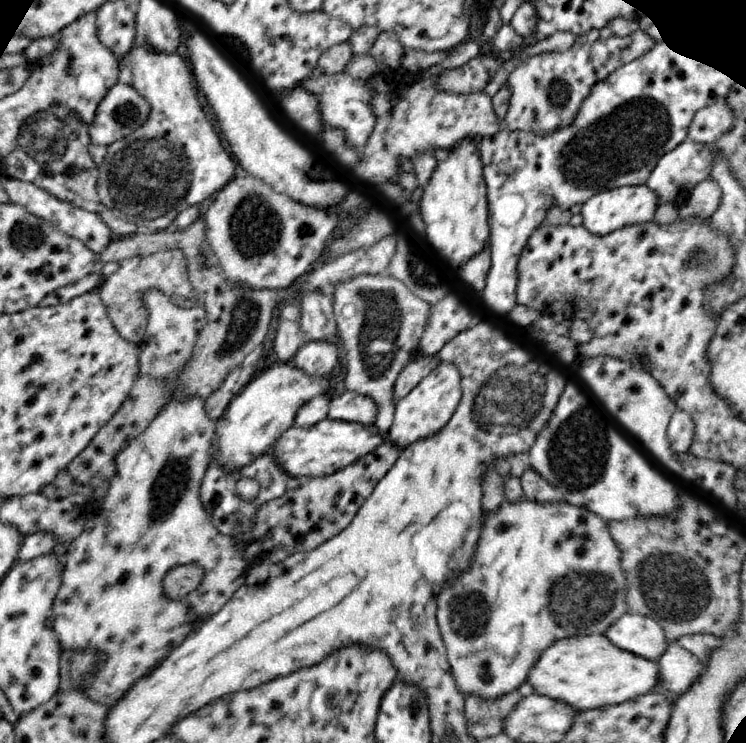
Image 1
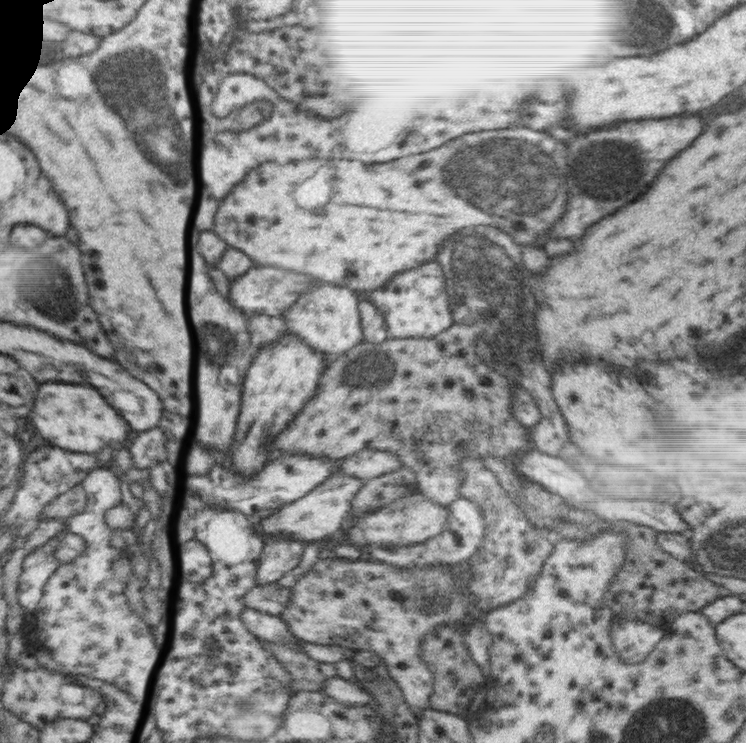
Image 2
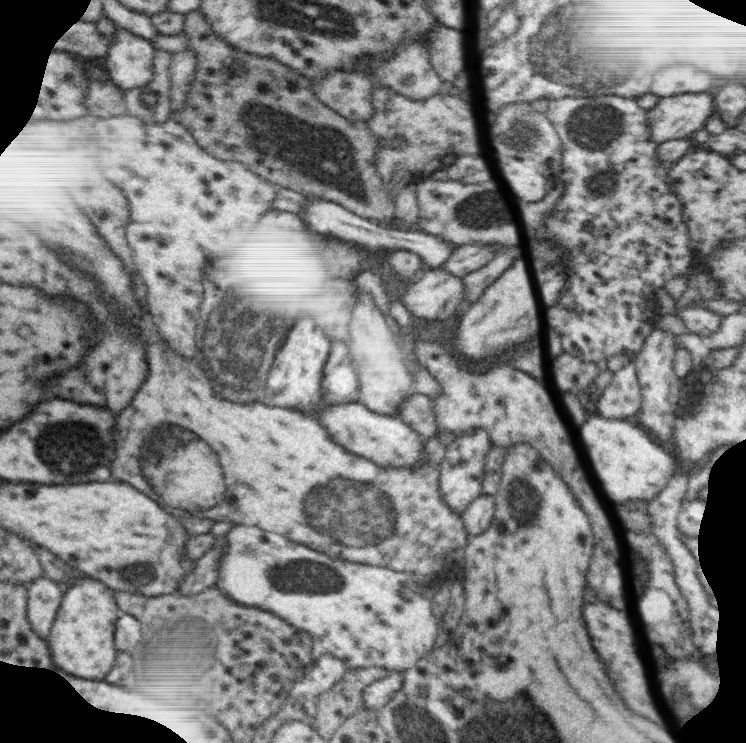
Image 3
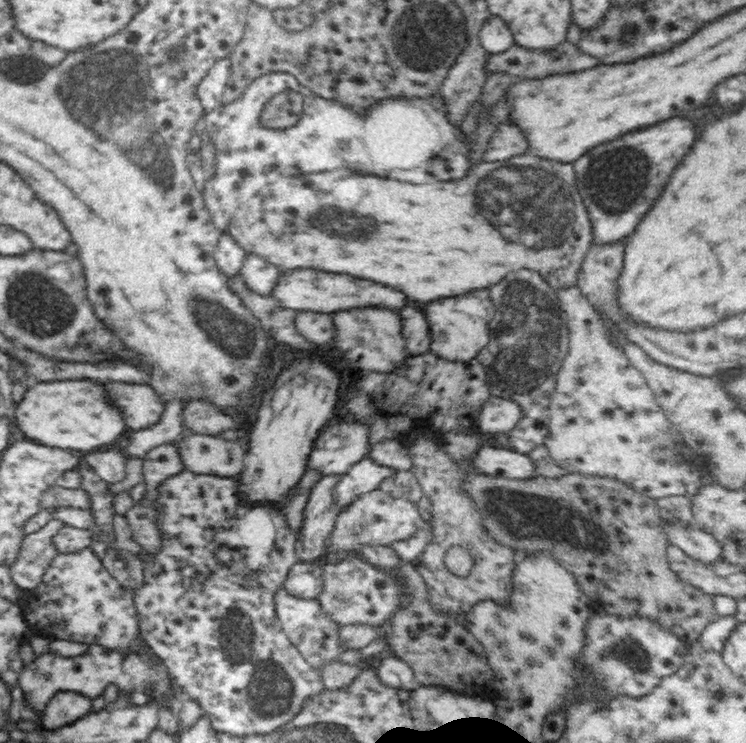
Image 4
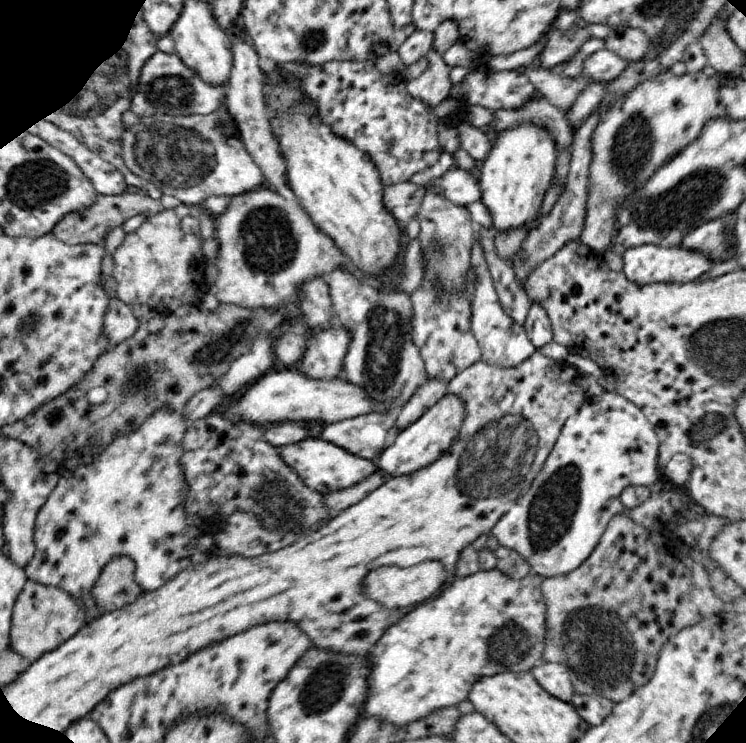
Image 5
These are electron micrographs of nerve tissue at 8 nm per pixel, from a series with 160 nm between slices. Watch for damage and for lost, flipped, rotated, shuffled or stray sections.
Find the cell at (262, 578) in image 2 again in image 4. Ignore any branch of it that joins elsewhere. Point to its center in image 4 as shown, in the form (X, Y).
(320, 511)

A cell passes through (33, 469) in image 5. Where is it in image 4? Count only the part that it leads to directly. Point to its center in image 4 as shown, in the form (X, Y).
(723, 579)

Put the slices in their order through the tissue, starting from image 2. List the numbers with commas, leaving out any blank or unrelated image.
2, 4, 3, 5, 1

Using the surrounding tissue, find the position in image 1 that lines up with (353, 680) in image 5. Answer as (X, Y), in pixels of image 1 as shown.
(439, 687)

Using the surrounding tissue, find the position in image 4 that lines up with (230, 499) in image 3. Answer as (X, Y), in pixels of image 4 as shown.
(472, 203)

